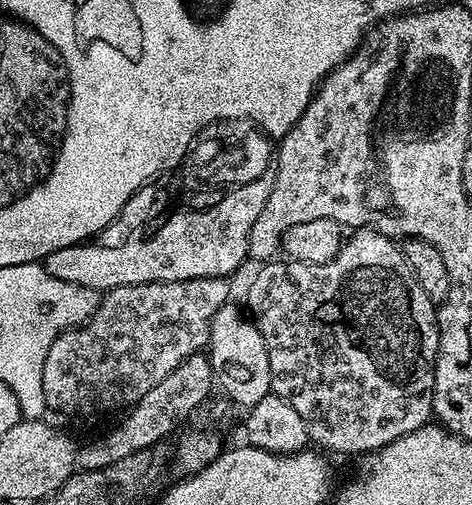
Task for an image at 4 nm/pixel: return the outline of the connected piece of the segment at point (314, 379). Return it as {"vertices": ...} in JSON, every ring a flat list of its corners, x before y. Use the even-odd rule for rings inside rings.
{"vertices":[[359,229,348,234,347,240,341,249,331,259,322,265,303,265,300,263,265,263,253,277,249,285,249,310,251,318,258,331,263,335,267,343,267,355,271,363,271,392,279,399,287,399,309,432,310,442,322,450,333,453,357,453,364,455,381,449,387,443,415,431,419,427,430,424,433,417,433,384,435,383,435,359,439,351,439,331,437,330,437,311,435,302,427,299,427,291,419,287,415,275,405,262,405,256,401,254,398,242,392,237,384,237,374,229]]}

